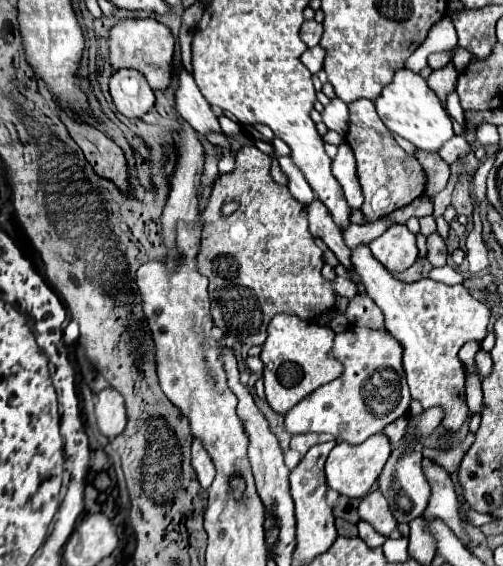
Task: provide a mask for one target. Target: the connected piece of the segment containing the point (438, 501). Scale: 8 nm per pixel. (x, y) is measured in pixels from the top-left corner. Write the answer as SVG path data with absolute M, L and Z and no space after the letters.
M429 458L423 460L423 472L425 472L429 486L431 486L431 498L425 508L425 518L441 518L467 544L467 536L461 528L459 502L455 496L451 476L447 474L447 470L443 466L439 466L437 462L433 462Z

